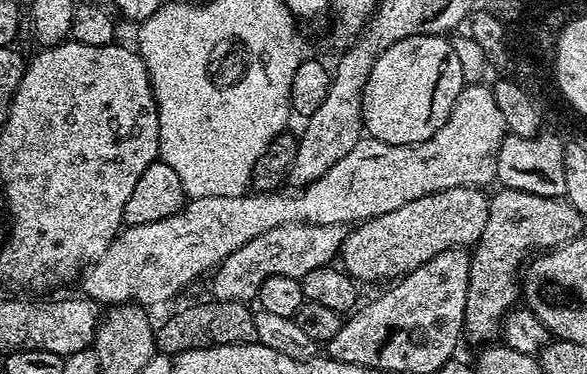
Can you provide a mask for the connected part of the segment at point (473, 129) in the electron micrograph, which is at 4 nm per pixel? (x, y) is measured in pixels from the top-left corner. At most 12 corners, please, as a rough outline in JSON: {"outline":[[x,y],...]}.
{"outline":[[466,85],[413,146],[362,137],[293,194],[125,226],[80,293],[150,308],[286,222],[360,224],[485,188],[507,136]]}

